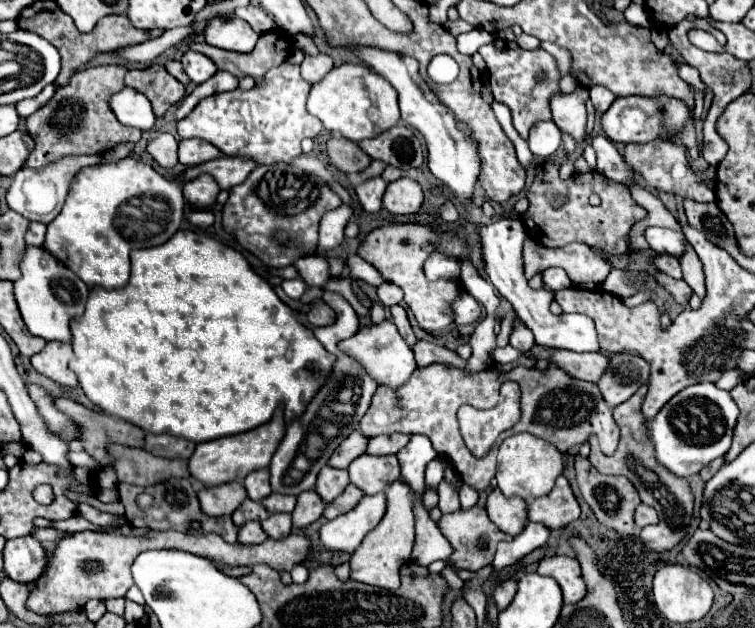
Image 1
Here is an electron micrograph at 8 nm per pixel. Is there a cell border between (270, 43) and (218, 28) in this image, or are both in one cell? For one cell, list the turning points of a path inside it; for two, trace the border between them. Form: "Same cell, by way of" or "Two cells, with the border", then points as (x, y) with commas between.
Two cells, with the border (206, 42), (226, 51), (251, 53), (256, 48), (261, 34)

